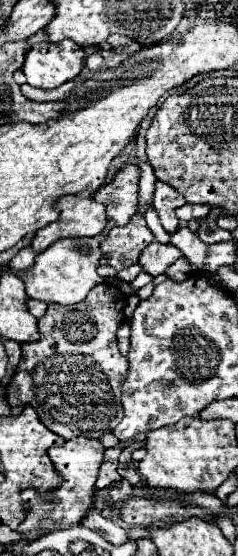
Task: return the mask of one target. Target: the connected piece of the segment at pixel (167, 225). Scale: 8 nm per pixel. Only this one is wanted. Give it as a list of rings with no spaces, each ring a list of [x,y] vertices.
[[[155,182],[155,192],[153,192],[153,208],[159,214],[159,220],[163,224],[163,228],[167,232],[175,232],[177,230],[177,222],[179,218],[175,216],[175,208],[183,206],[185,198],[171,186],[167,186],[165,182]]]

